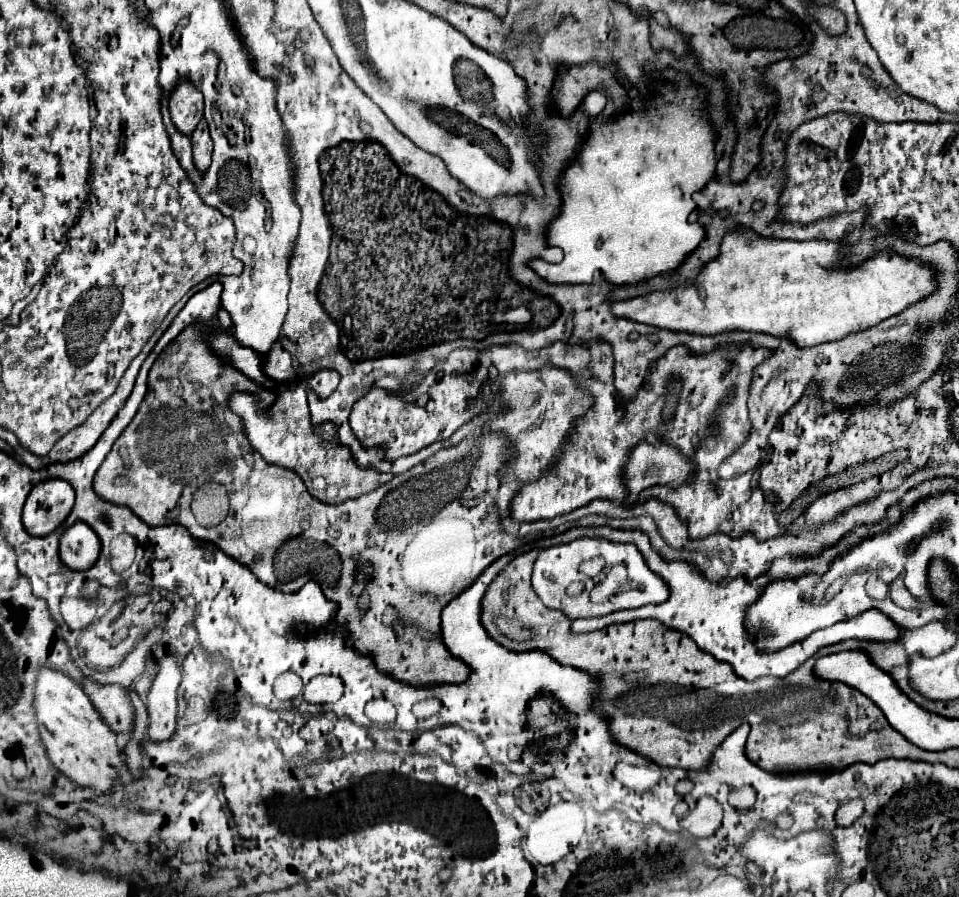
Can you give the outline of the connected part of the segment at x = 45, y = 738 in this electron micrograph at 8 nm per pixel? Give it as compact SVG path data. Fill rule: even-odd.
M43 666L37 670L33 710L41 742L51 762L79 786L89 786L95 792L109 792L113 780L125 768L125 762L115 742L115 734L101 720L81 686L69 676Z

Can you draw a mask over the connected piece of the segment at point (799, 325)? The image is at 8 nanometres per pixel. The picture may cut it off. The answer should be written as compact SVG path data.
M749 228L729 230L723 236L719 256L701 268L695 284L617 300L611 304L611 312L627 320L695 334L753 330L787 336L803 348L875 326L933 290L929 266L895 254L881 252L853 270L841 270L839 260L841 242L767 240Z

